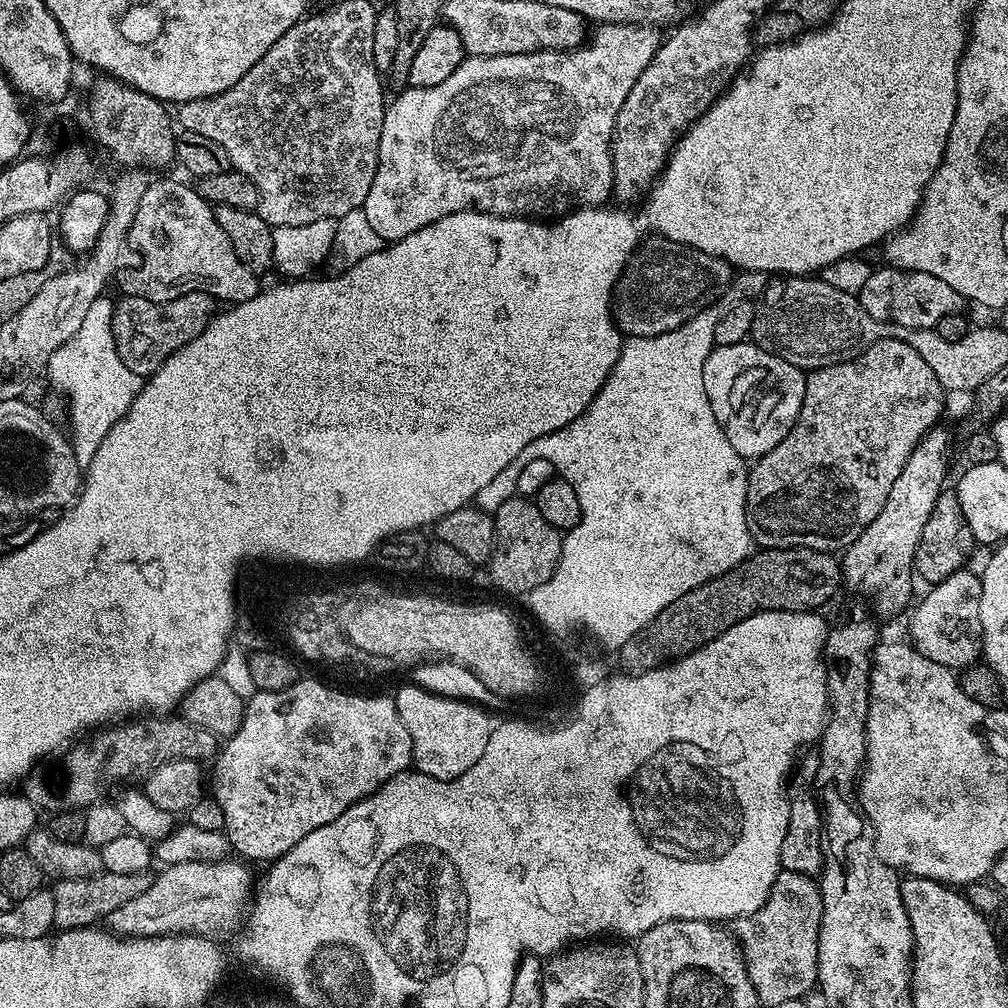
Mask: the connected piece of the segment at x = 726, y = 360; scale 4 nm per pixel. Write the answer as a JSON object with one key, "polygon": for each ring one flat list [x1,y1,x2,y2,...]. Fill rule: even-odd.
{"polygon":[[751,342,713,347,702,370,702,382,706,382,714,418,718,418,726,438,730,438,730,446,745,458,764,456,790,434,806,394,805,369]]}

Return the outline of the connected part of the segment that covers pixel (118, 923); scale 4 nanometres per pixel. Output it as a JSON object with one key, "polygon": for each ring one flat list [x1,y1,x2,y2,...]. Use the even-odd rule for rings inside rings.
{"polygon":[[229,858,226,860,219,860,218,862,178,862,177,864,170,864,161,867,160,874,156,874,152,884,148,889,143,890,142,894,133,898,130,902,123,903,118,906,118,910,114,910,114,914,110,914,107,918,106,924,111,931,118,936,165,936,167,934,216,934,212,932,232,932,240,924,240,919,245,919,246,913,250,908,250,901,254,896,254,884,252,888,252,872,248,868,249,865,240,858]]}

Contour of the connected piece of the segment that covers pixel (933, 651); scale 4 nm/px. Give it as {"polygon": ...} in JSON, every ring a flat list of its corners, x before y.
{"polygon":[[968,571,955,572,950,574,950,578,946,578,942,583,931,585,927,589,929,592,921,600,919,597,915,601,914,607,911,609,911,612,913,611,912,621,908,624,908,632,912,635,910,640,915,648,926,658,930,658,930,662,938,662,953,670,969,668,971,664,977,663,982,656,982,614,980,613,982,582,977,573]]}

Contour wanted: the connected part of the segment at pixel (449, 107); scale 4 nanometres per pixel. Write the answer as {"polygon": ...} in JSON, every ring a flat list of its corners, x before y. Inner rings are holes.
{"polygon":[[602,24,595,29,596,33,591,33,590,39,586,46,571,48,569,52,531,52,530,54,510,54,507,58,502,56,468,56,458,66,458,70,454,70,454,74,450,74,450,78,446,78,446,82,442,82,439,86,426,86,425,88,405,87,396,97,391,97,390,103,384,109,384,121,382,122,382,138,378,142,378,170,374,174,374,182,370,182,370,194,366,194,366,202,364,210,366,212,367,221,370,222,371,229,375,233,380,234,385,242,395,242,406,238,410,234,414,234,418,230,422,230,422,226,430,226,434,222,438,222,438,218,446,218,446,214,458,214,459,212,489,212,495,216,523,216,532,218,537,215,539,208,548,208,549,217,559,218,568,215,569,212,575,212,577,208,599,208,609,203,608,195,613,195,614,189,612,179,614,178,614,170,612,169,612,135,614,134,614,126,618,118,618,110,622,110,622,102,626,102,626,94,630,94,630,90,634,86,634,82,638,82,638,78,642,78,642,72,646,70,648,63,654,58,654,54,659,50,662,43,662,36,657,29,651,28,649,24]]}

